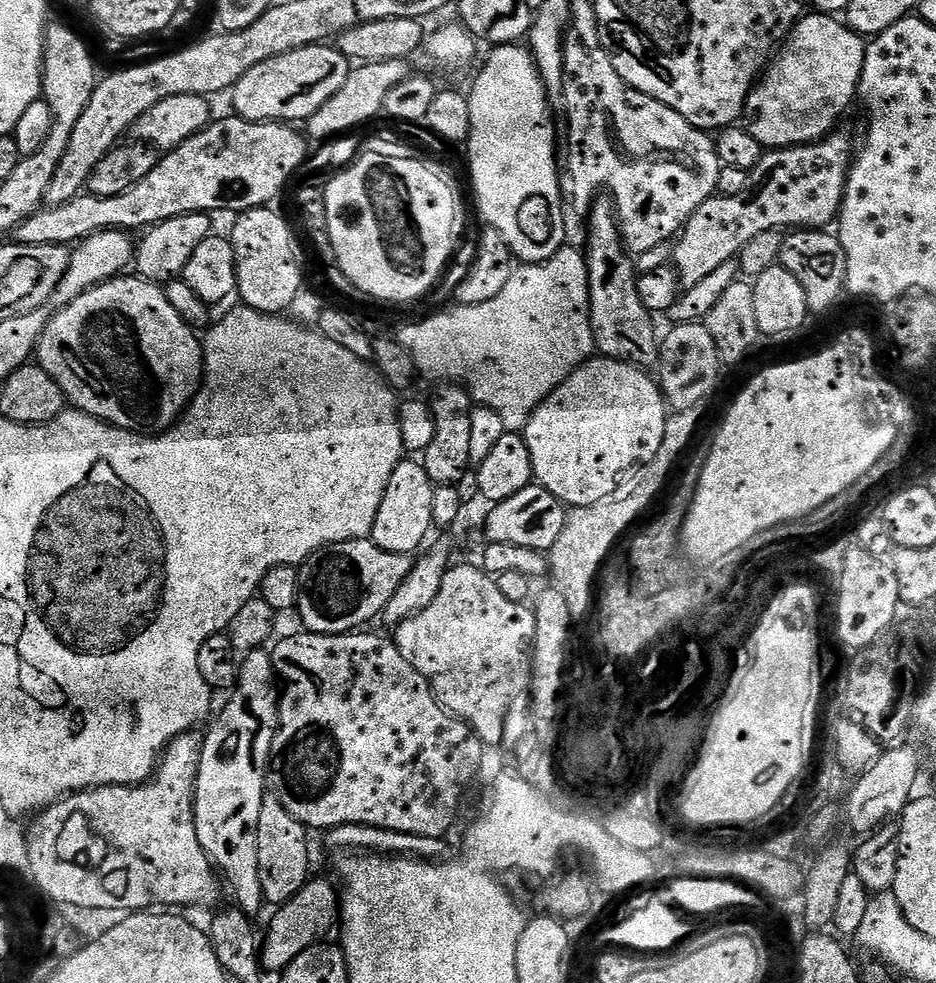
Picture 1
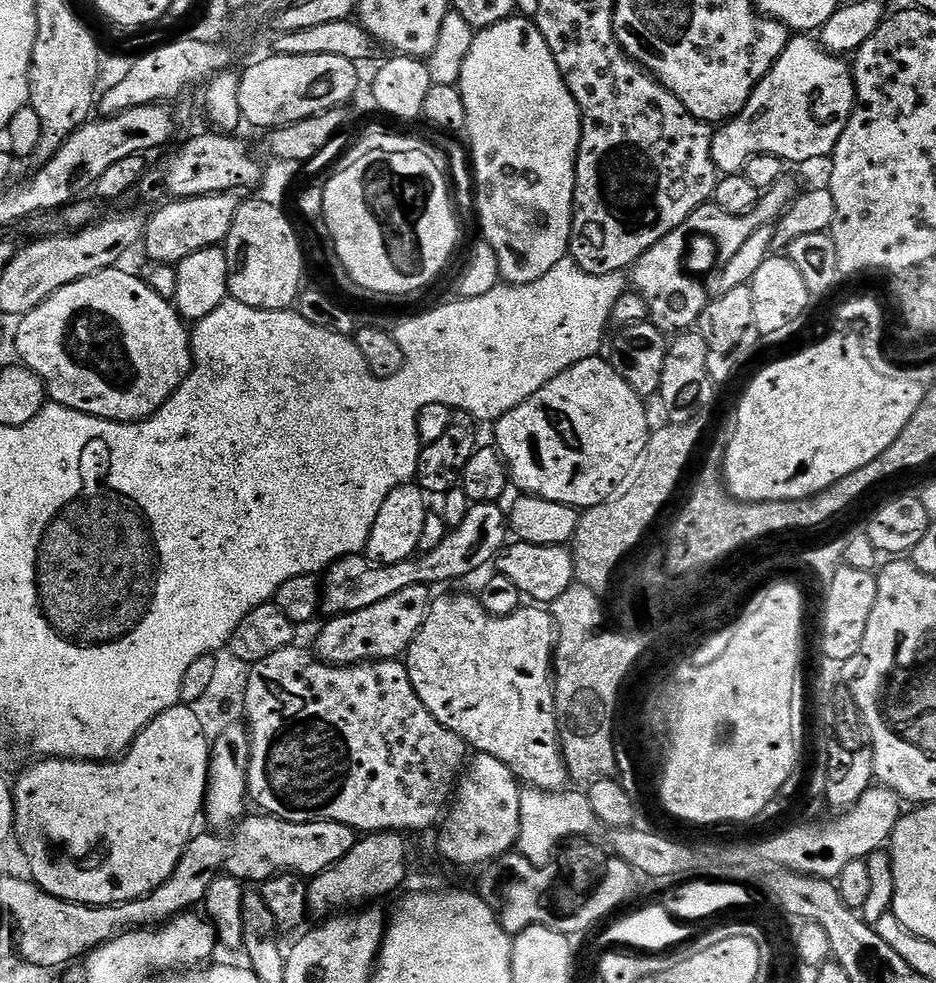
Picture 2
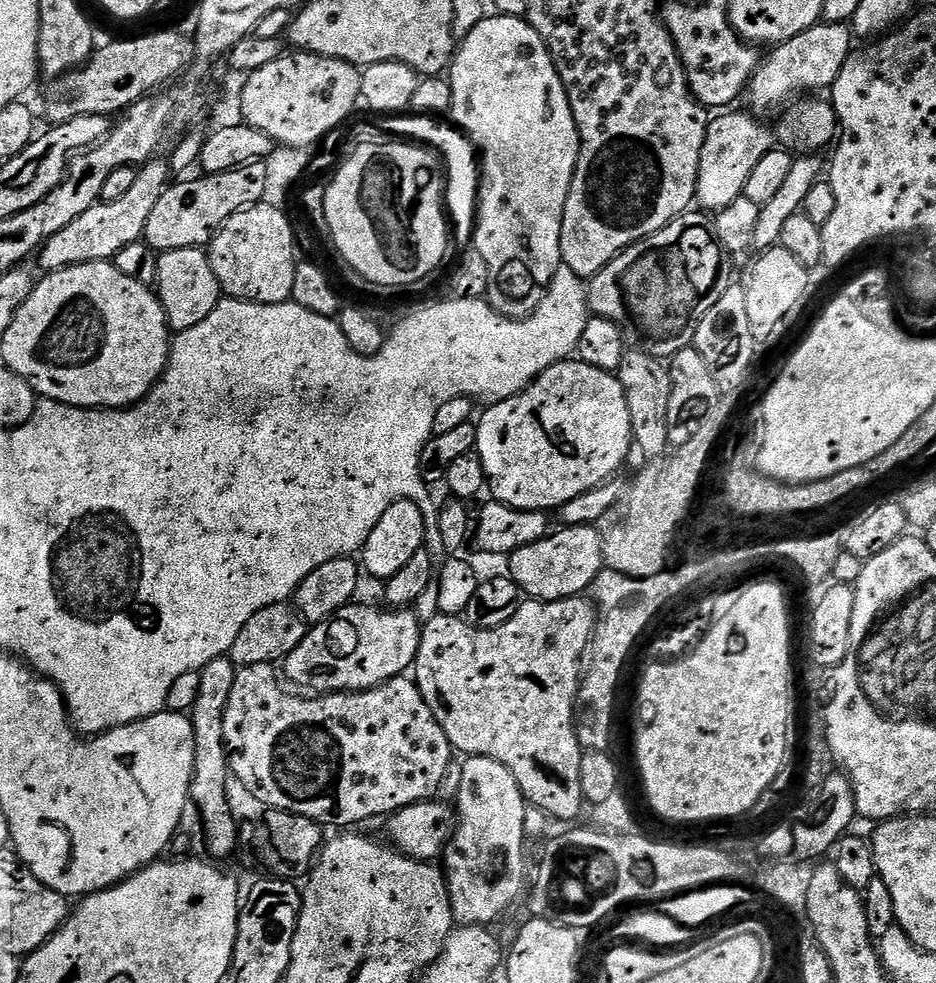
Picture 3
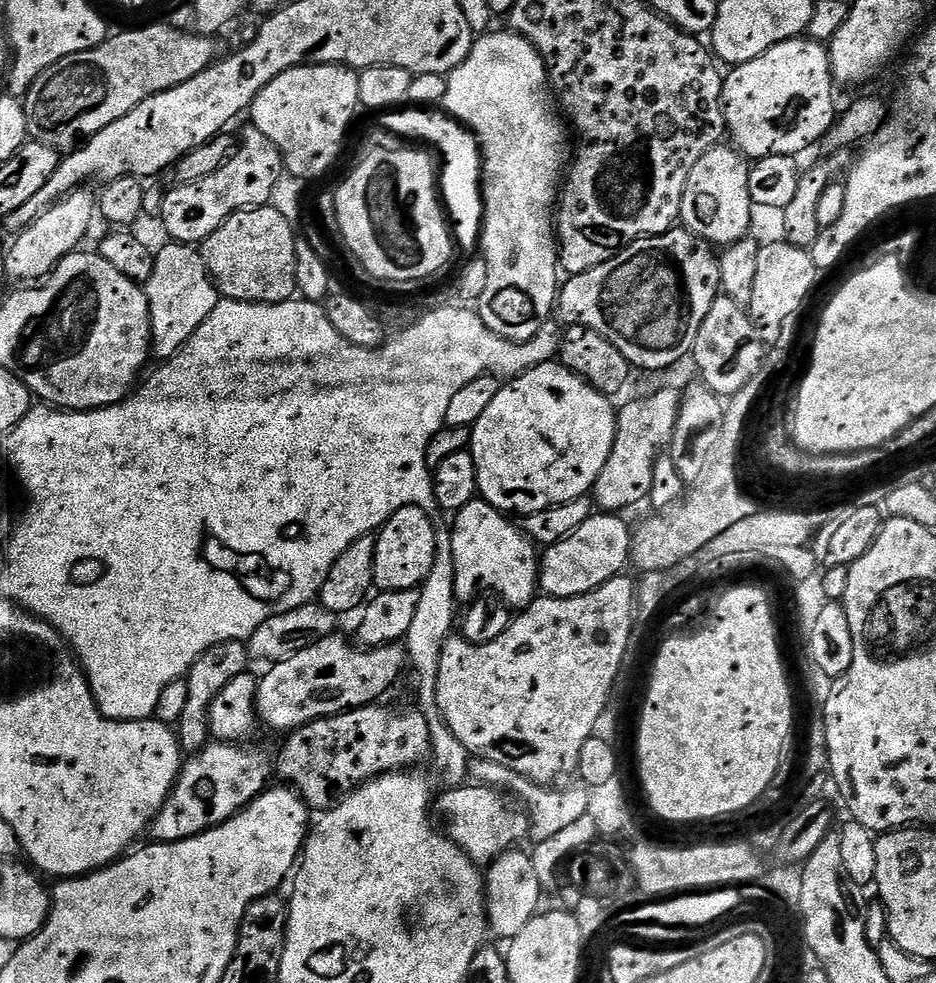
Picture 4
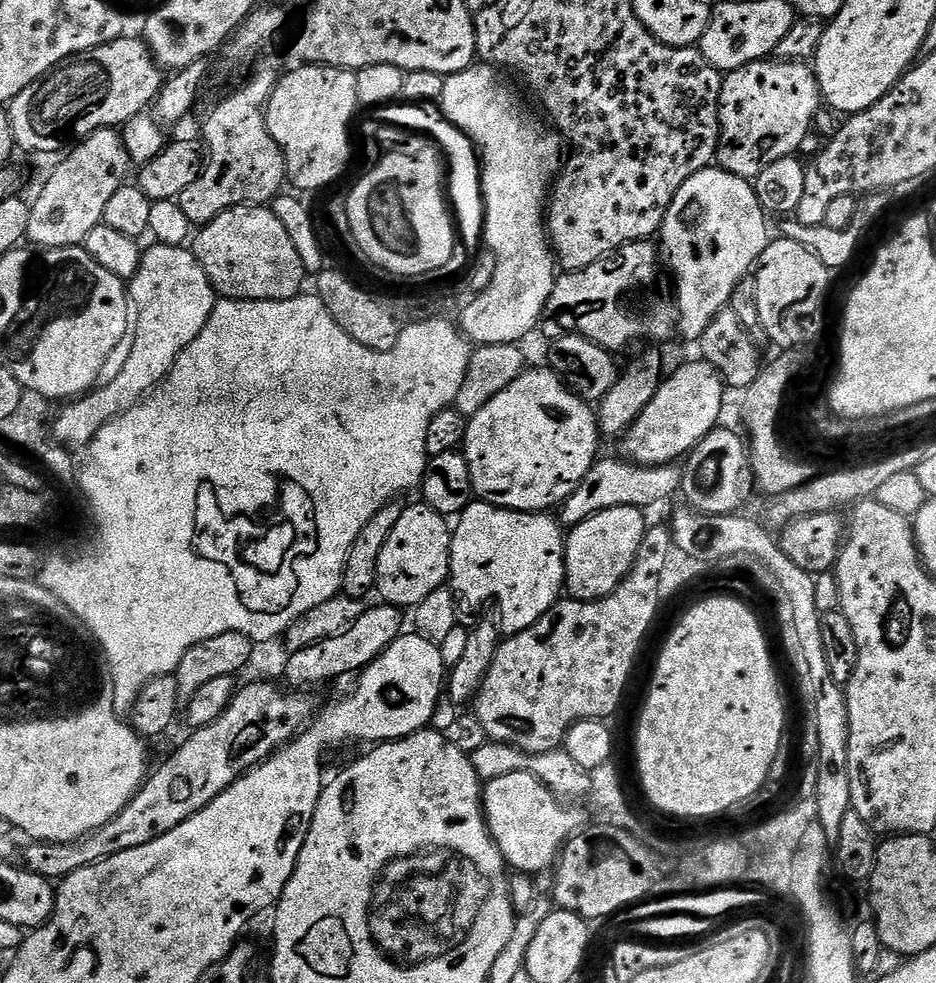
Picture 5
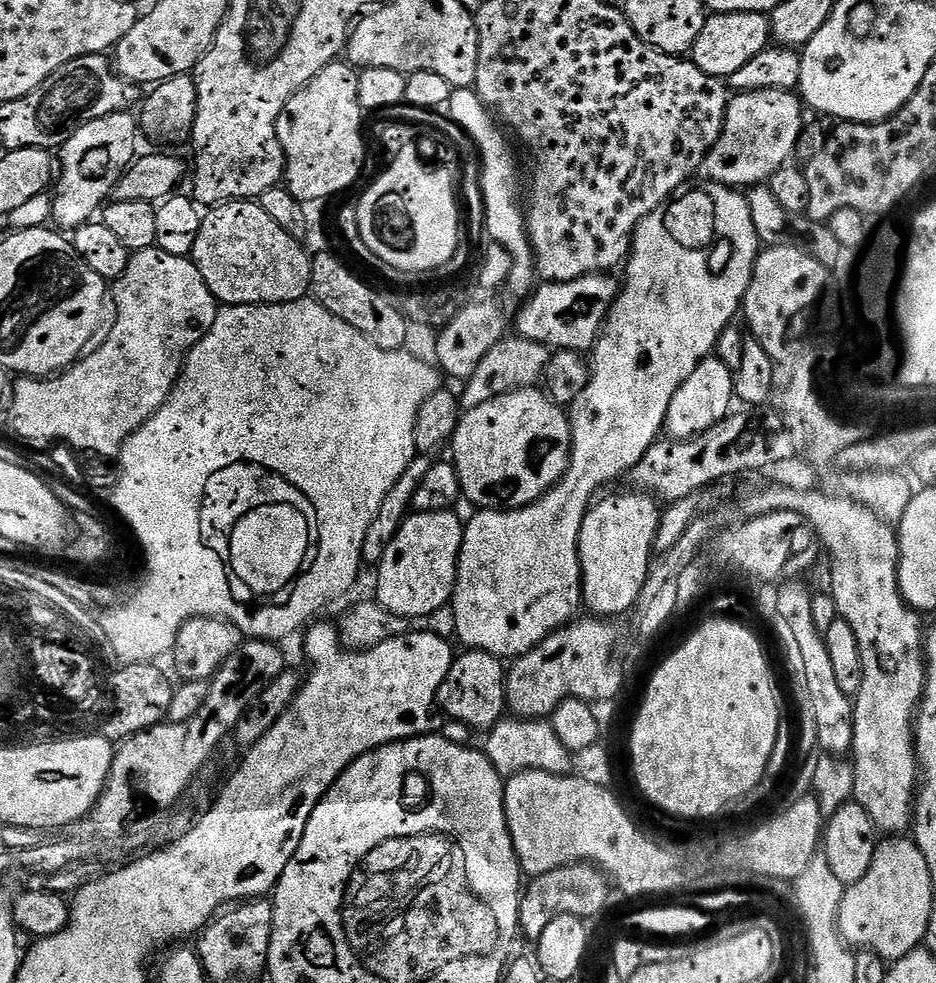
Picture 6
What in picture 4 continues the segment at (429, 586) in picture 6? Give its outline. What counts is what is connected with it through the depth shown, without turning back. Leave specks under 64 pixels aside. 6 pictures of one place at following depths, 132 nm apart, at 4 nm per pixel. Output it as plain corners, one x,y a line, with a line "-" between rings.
403,508
379,529
373,562
373,585
379,591
419,589
431,577
436,567
436,524
432,519
420,508

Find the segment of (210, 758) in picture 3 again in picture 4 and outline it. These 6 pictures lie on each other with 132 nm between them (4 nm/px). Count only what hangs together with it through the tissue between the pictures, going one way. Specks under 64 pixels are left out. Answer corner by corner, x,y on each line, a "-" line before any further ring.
243,640
222,642
218,646
206,650
196,659
186,677
189,689
186,707
182,718
174,725
176,738
180,741
181,753
195,754
209,744
208,719
210,718
210,706
214,706
214,698
218,698
218,694
222,694
222,689
229,682
234,682
234,678
238,678
238,674
249,671
249,668
248,646

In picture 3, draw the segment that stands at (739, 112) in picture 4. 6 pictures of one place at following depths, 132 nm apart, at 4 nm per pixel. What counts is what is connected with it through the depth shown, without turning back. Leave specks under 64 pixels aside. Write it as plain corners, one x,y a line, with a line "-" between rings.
821,22
810,30
790,38
785,44
777,44
771,49
769,56
763,57
746,89
747,107
757,117
775,117
783,113
797,98
805,94
816,94
819,88
831,89
846,58
854,51
854,33
848,24
829,24

